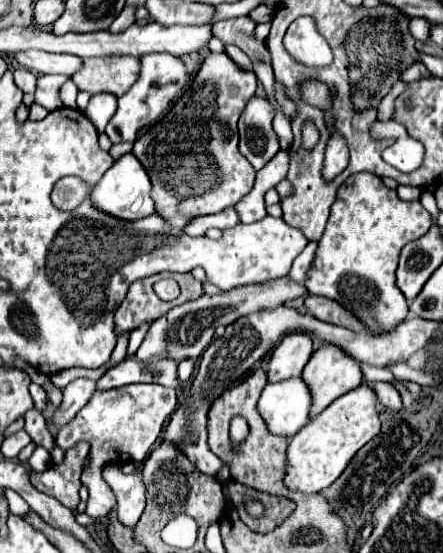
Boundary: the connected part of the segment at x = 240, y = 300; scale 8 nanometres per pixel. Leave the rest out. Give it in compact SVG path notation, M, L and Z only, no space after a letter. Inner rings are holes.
M284 278L264 282L264 284L254 284L254 286L240 286L240 288L228 290L224 294L214 294L214 296L202 294L200 298L196 298L188 304L180 304L180 306L172 308L168 314L154 320L144 342L140 344L140 348L136 352L136 358L138 360L198 358L208 348L208 344L214 340L214 332L220 324L228 326L228 324L236 322L240 316L278 308L278 306L282 306L290 300L296 300L300 296L306 296L306 294L308 294L308 288L304 284L296 284L294 280L284 280Z

